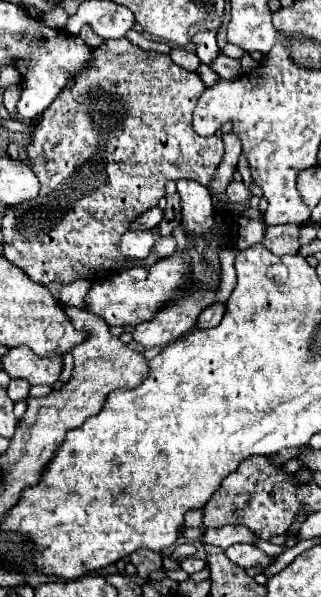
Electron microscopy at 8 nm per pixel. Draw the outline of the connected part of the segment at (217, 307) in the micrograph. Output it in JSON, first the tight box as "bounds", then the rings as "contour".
{"bounds":[198,304,224,328],"contour":[[[212,304],[212,306],[208,306],[202,314],[200,314],[200,318],[198,318],[198,328],[214,328],[214,326],[218,326],[220,324],[220,320],[222,320],[222,316],[224,316],[224,304]]]}

